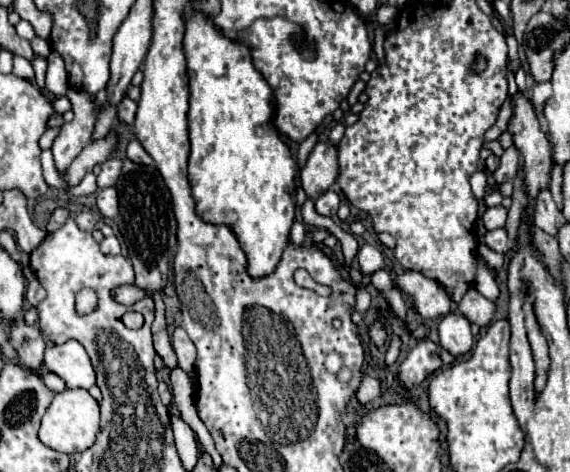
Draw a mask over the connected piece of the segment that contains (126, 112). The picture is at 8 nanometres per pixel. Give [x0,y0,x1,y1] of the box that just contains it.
[118,97,137,125]

